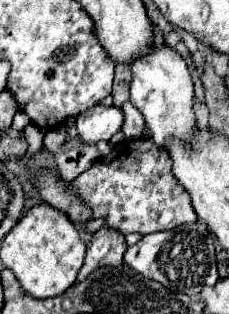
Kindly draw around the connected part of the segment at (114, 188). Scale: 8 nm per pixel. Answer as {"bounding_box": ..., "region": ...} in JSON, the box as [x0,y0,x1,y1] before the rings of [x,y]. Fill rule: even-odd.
{"bounding_box":[69,138,197,234],"region":[[[131,138],[115,146],[113,156],[107,154],[105,158],[99,158],[89,170],[79,174],[73,182],[69,182],[69,190],[91,210],[93,220],[103,218],[107,228],[119,230],[121,234],[149,234],[157,230],[171,230],[181,224],[193,224],[197,222],[197,214],[191,206],[189,192],[177,182],[177,178],[171,172],[171,158],[165,152],[165,148],[159,148],[151,142],[151,138]]]}

